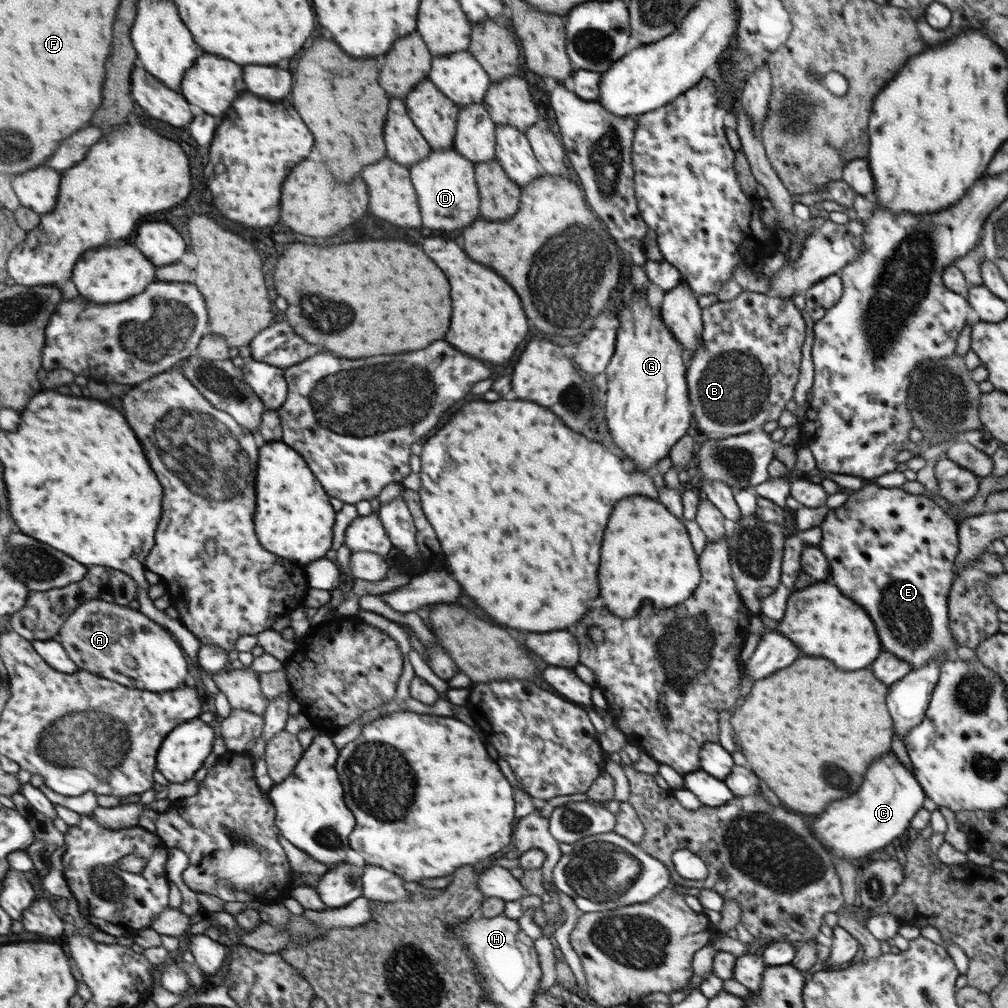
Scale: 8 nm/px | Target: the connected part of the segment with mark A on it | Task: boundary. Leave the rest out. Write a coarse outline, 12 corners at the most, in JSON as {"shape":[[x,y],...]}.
{"shape":[[99,599],[59,639],[80,670],[173,691],[193,676],[171,632]]}

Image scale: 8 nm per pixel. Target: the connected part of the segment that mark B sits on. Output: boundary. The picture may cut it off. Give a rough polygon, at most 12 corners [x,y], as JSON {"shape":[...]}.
{"shape":[[792,299],[701,311],[688,387],[698,436],[776,420],[799,382]]}

